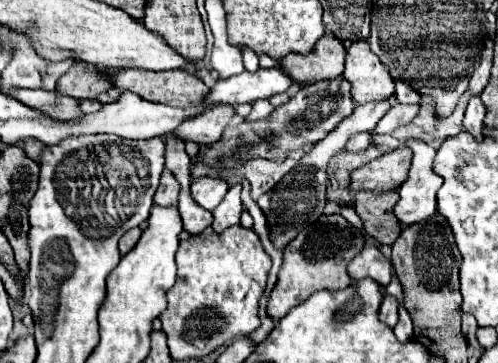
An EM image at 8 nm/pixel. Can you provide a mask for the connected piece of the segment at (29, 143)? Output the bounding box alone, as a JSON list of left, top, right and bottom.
[20,140,44,160]

